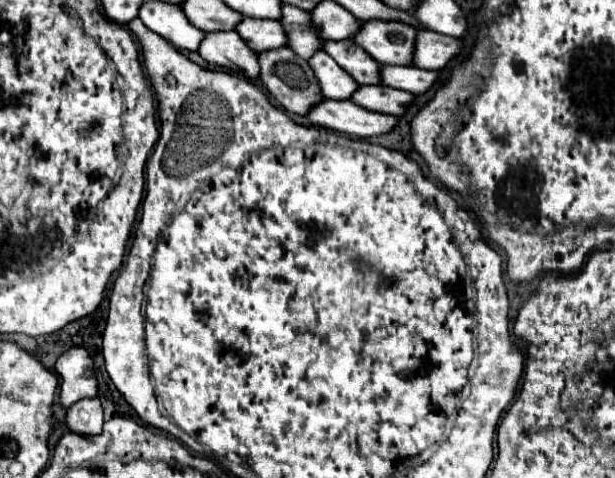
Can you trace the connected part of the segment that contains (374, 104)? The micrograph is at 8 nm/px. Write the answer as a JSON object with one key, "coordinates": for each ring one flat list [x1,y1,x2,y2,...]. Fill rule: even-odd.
{"coordinates":[[363,85,359,91,353,95,351,101,357,105,363,105,369,111,377,113,389,113,389,115,405,115,407,105,415,99,413,93,401,91,401,89,391,89,385,85]]}

